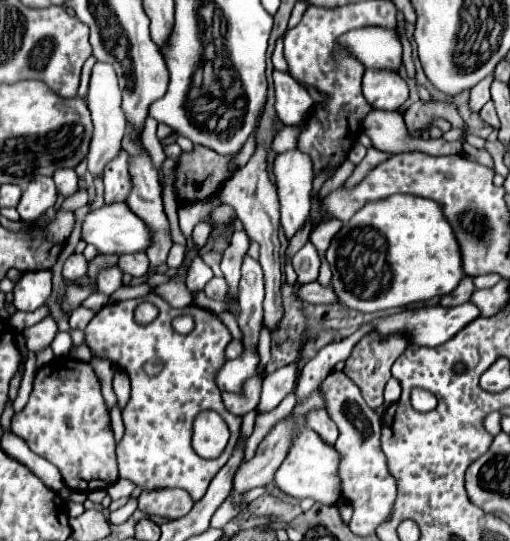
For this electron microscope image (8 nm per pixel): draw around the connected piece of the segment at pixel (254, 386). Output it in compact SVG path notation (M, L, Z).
M248 378L248 382L244 384L244 392L242 394L222 392L222 400L226 402L228 410L236 412L238 416L244 416L244 414L252 412L258 406L260 388L262 388L262 380L260 378Z

